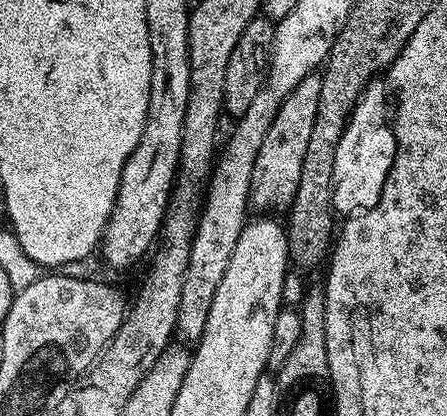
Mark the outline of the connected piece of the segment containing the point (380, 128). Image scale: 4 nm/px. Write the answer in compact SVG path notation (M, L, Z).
M374 80L362 92L334 156L332 208L337 215L360 216L378 204L386 176L394 164L396 132L390 117L390 90Z

